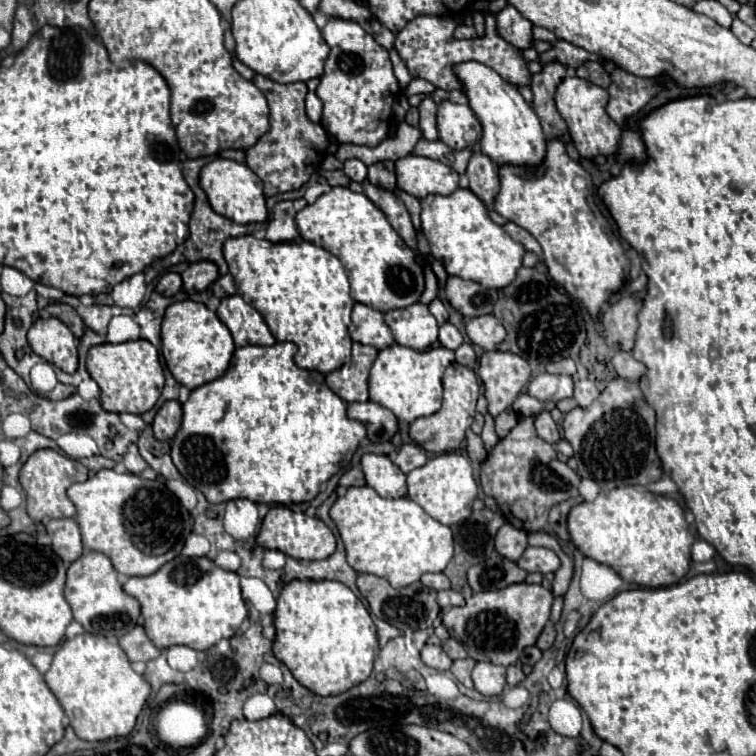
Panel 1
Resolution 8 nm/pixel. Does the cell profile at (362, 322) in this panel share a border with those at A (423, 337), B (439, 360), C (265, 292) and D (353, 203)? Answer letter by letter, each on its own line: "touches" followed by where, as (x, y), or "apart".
A: touches (389, 328)
B: touches (387, 346)
C: touches (349, 323)
D: touches (370, 306)

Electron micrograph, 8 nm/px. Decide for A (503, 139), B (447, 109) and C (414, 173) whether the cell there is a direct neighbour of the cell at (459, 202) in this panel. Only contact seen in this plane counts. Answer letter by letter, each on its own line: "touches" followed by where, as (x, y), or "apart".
A: apart
B: apart
C: touches (440, 194)

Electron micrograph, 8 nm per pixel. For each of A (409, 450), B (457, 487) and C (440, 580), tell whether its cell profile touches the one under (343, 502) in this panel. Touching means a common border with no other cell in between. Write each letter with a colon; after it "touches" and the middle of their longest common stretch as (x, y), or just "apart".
A: apart
B: touches (426, 512)
C: touches (430, 572)

